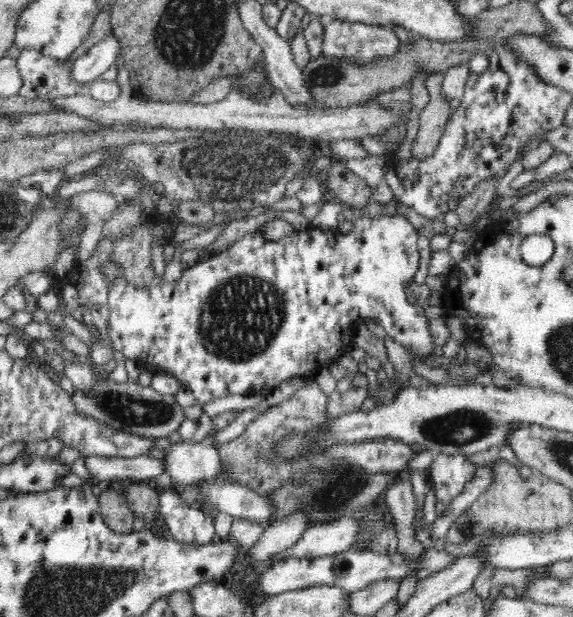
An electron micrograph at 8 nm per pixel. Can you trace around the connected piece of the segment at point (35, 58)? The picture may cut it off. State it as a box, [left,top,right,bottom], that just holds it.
[16,49,90,100]

